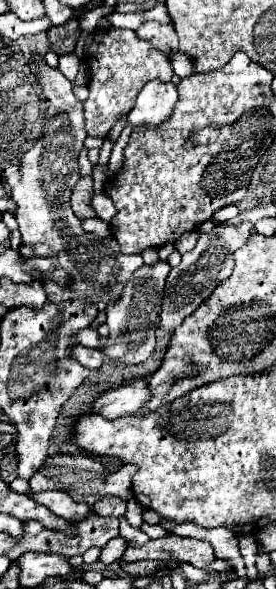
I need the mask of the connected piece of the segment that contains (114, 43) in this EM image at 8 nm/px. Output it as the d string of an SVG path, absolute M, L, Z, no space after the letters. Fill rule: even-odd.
M105 30L93 36L93 44L85 54L85 62L91 68L91 80L87 84L89 98L85 104L87 134L95 138L105 138L117 120L121 120L131 108L133 98L137 98L141 86L149 80L171 82L173 68L169 58L157 54L147 42L141 42L133 30Z

